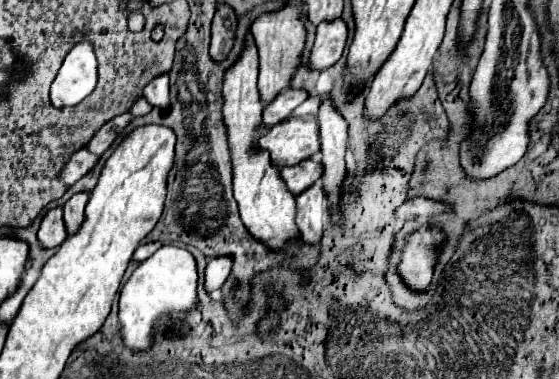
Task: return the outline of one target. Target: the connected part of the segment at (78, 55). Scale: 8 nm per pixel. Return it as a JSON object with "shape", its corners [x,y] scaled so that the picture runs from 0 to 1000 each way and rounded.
{"shape":[[[161,106],[136,111],[118,142],[93,227],[89,269],[97,285],[136,280],[172,227],[172,142]]]}

